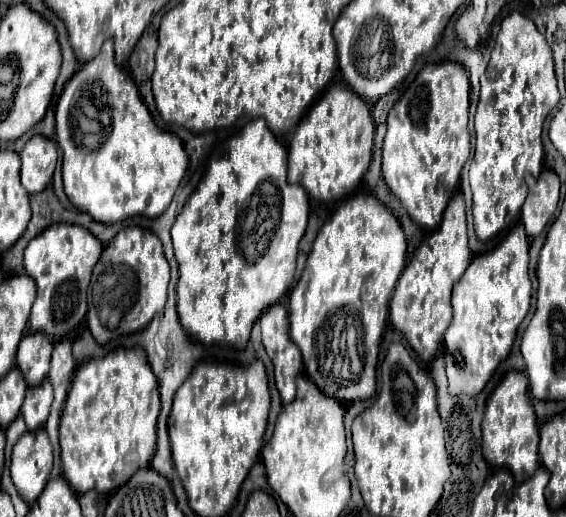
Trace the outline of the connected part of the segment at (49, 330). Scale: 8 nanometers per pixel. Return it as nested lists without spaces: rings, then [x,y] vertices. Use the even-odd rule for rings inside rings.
[[[57,223],[33,237],[25,249],[25,271],[37,283],[37,301],[31,307],[29,327],[33,333],[47,333],[55,341],[71,333],[87,313],[87,287],[91,271],[99,261],[103,245],[97,237],[69,223]]]

